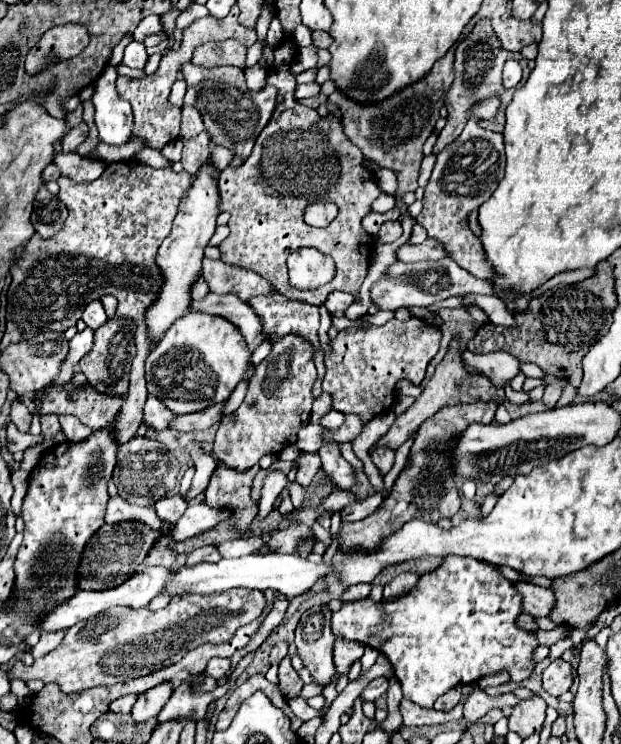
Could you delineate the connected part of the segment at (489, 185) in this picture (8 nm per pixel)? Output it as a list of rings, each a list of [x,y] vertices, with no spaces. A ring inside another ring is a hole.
[[[468,121],[462,135],[438,153],[436,167],[424,189],[422,213],[416,217],[416,223],[426,229],[428,237],[442,243],[450,253],[450,259],[454,259],[462,269],[478,279],[488,279],[492,269],[484,259],[478,237],[468,227],[468,213],[478,209],[494,193],[500,179],[504,177],[504,165],[506,157],[502,133],[482,129],[478,123]]]

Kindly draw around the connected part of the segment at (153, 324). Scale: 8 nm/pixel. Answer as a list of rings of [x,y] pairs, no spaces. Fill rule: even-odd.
[[[208,161],[198,173],[186,195],[182,197],[182,203],[178,207],[178,213],[174,217],[172,233],[164,239],[164,243],[158,249],[156,263],[164,275],[162,291],[156,299],[156,303],[146,311],[146,323],[148,323],[148,335],[152,339],[160,339],[164,331],[182,315],[186,315],[190,307],[190,287],[200,277],[200,265],[204,257],[204,247],[208,245],[210,237],[216,229],[216,217],[220,213],[218,209],[220,193],[218,193],[218,179],[214,173],[212,163]]]

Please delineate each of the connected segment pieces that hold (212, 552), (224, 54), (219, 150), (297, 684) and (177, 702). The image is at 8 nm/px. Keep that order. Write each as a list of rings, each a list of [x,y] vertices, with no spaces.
[[[204,545],[204,547],[194,549],[194,551],[188,555],[186,565],[194,567],[196,563],[202,563],[202,561],[206,561],[206,563],[216,563],[216,561],[220,561],[220,553],[218,553],[218,549],[216,549],[214,545]]]
[[[228,39],[224,43],[202,44],[194,49],[194,57],[192,57],[192,63],[210,68],[216,65],[234,65],[244,69],[244,61],[246,61],[246,47],[234,39]]]
[[[220,145],[212,147],[212,163],[214,163],[214,167],[216,167],[218,171],[226,169],[226,167],[230,165],[230,161],[232,161],[232,159],[234,159],[234,153],[232,153],[230,149],[220,147]]]
[[[285,657],[280,663],[278,678],[280,688],[288,699],[297,697],[304,686],[297,671],[292,667],[289,657]]]
[[[188,683],[180,685],[170,701],[164,705],[164,709],[158,713],[158,721],[156,727],[170,721],[170,719],[194,719],[194,721],[202,721],[206,715],[207,708],[211,702],[224,696],[234,683],[226,683],[223,686],[217,687],[209,693],[198,693],[192,687],[188,687]]]

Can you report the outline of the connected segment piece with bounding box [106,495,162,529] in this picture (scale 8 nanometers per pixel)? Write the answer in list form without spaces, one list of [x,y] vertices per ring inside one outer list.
[[[110,497],[108,507],[106,507],[106,523],[120,523],[120,521],[142,521],[146,525],[150,525],[152,529],[160,527],[160,519],[154,513],[154,509],[150,507],[138,507],[138,505],[130,505],[128,501],[124,501],[122,497]]]

